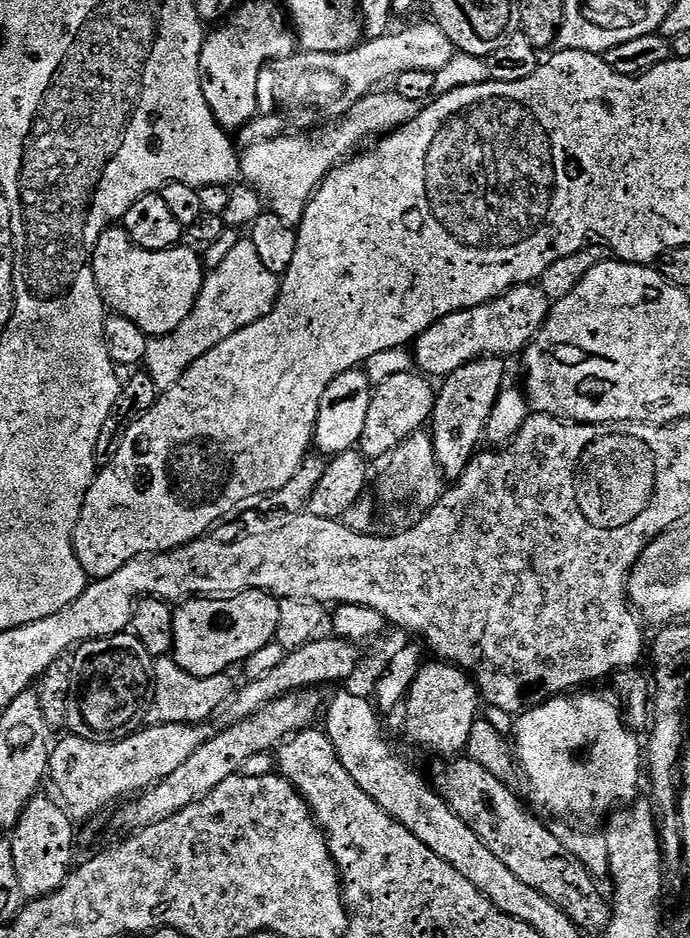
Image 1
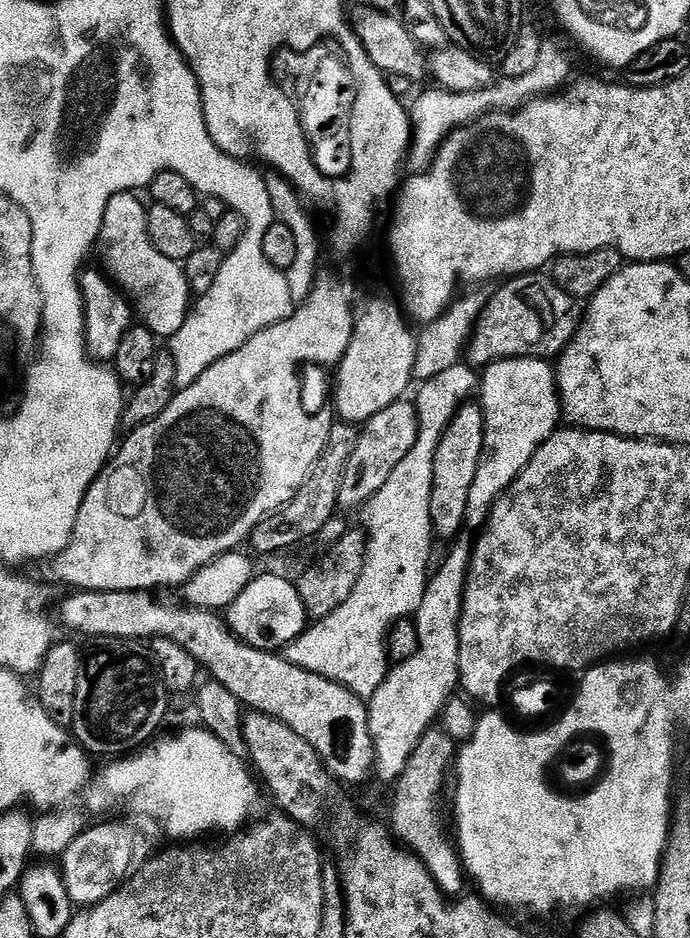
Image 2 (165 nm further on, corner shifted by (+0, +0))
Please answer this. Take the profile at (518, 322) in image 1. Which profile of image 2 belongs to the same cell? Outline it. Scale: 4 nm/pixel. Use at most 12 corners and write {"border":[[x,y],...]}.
{"border":[[548,274],[511,277],[487,297],[466,349],[483,370],[556,358],[578,302]]}

